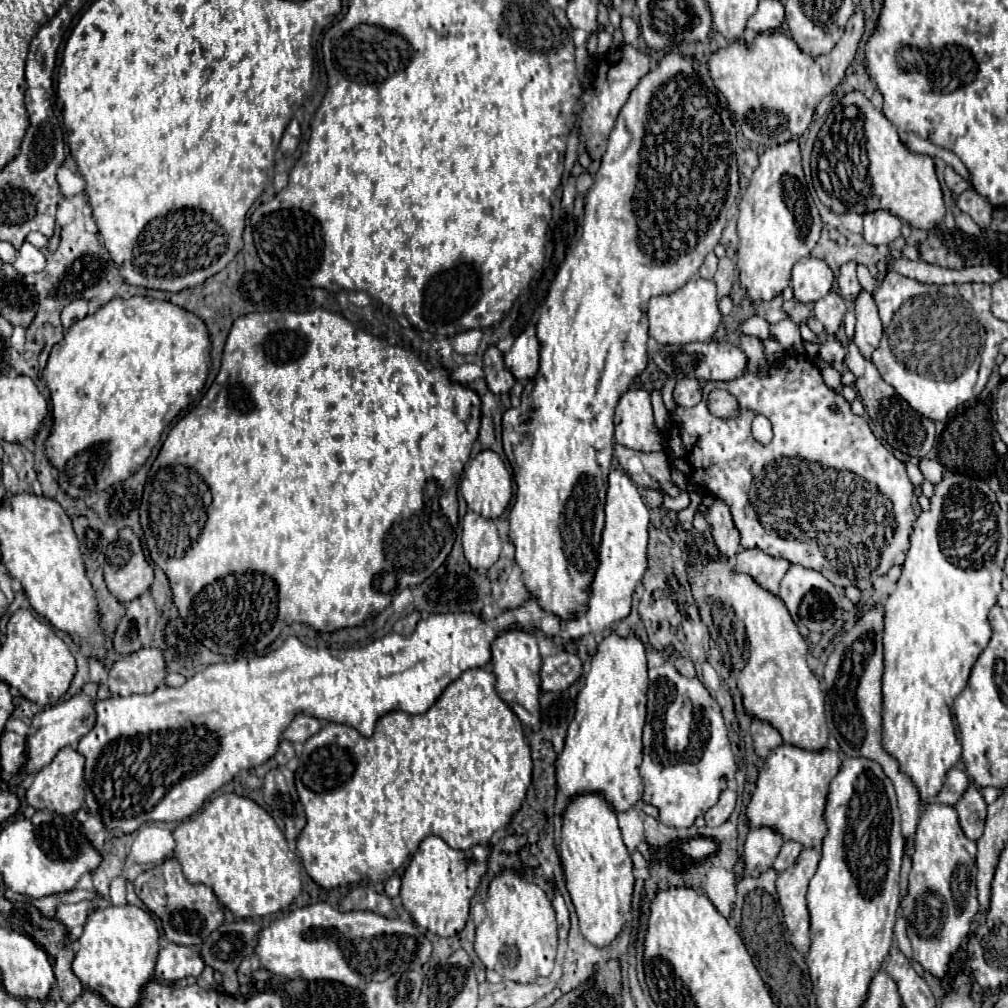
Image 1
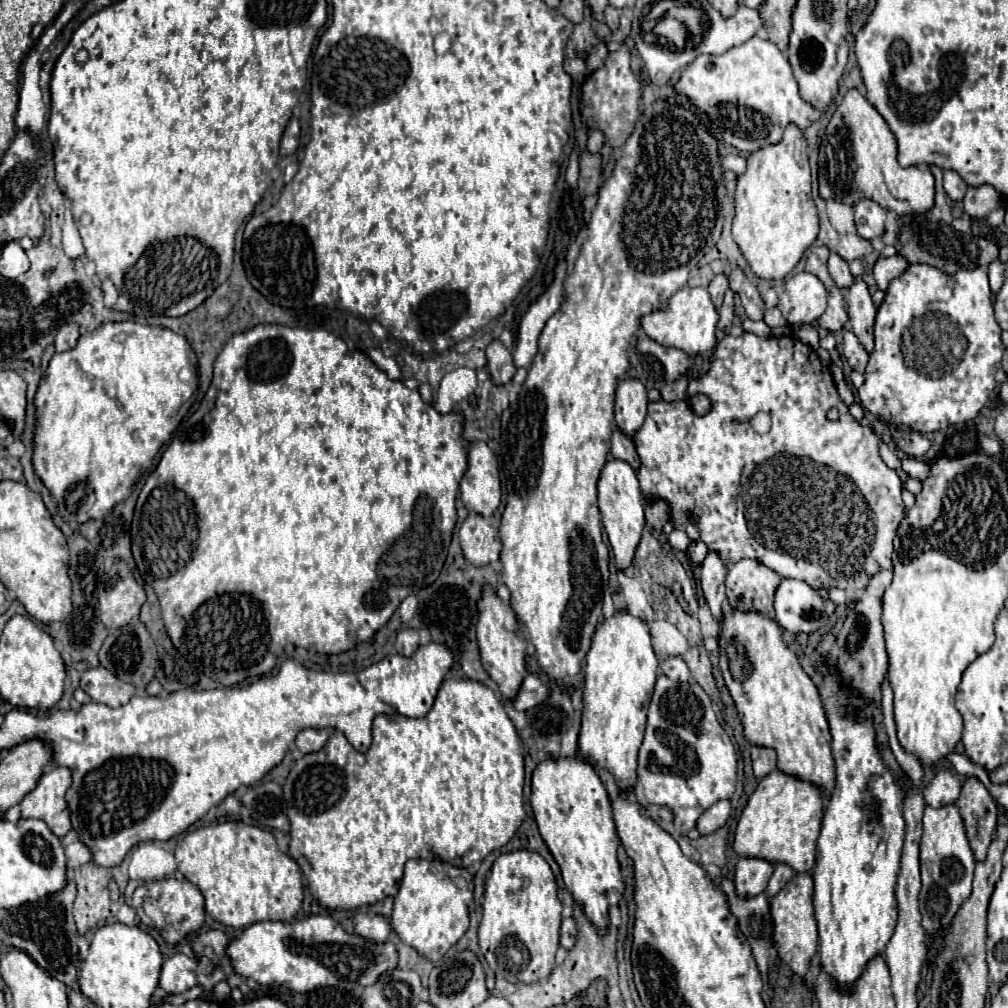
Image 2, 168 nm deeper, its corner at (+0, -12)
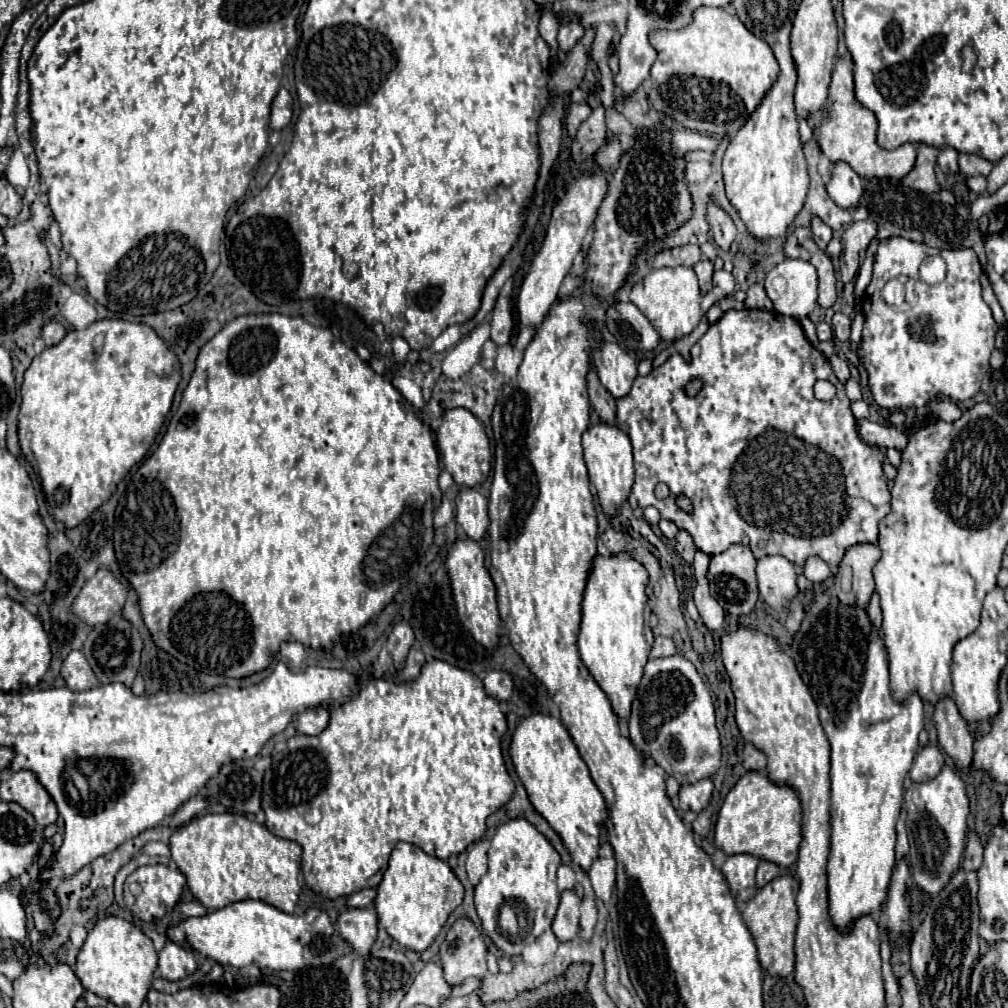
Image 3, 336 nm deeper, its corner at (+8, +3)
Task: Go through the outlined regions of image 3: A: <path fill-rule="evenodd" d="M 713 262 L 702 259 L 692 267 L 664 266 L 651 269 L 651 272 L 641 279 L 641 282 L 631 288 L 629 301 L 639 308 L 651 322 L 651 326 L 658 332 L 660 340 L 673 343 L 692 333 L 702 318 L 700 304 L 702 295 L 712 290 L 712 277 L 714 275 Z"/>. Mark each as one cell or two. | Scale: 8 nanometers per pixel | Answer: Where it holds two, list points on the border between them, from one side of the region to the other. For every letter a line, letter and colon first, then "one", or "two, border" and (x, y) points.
A: two, border (692, 267), (697, 281), (702, 294)

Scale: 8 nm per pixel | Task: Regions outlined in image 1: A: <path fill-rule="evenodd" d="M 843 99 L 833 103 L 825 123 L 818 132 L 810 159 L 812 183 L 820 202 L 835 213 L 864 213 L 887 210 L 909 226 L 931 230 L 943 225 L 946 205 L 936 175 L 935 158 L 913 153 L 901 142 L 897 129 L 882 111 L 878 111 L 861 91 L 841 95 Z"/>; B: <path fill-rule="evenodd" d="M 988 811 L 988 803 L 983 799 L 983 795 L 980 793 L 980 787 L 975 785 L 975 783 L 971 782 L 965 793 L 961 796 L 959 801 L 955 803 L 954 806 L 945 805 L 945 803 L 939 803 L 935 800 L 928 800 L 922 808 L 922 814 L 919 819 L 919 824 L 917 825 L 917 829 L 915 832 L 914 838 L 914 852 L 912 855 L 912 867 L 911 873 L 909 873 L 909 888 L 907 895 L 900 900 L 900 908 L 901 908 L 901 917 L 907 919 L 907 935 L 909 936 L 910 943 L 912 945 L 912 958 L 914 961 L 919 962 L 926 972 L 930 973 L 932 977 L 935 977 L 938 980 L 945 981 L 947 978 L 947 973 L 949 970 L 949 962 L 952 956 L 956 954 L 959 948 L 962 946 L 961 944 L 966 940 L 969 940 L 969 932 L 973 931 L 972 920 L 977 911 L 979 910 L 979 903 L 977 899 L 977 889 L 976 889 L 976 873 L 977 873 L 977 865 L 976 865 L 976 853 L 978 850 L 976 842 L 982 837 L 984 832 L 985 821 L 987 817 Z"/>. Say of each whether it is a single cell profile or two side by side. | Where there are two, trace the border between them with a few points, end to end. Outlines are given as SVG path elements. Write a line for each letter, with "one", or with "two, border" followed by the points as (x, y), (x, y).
A: one
B: two, border (954, 806), (960, 828), (975, 842)

